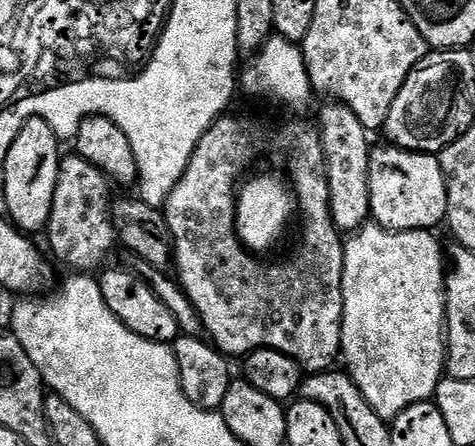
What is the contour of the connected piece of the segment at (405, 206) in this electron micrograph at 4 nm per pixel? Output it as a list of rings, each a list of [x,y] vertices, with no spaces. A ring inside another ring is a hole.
[[[392,146],[373,148],[371,158],[371,216],[381,228],[392,232],[423,232],[436,229],[436,224],[444,225],[447,214],[447,186],[441,169],[441,161],[436,155],[424,152],[408,152],[405,148]]]

